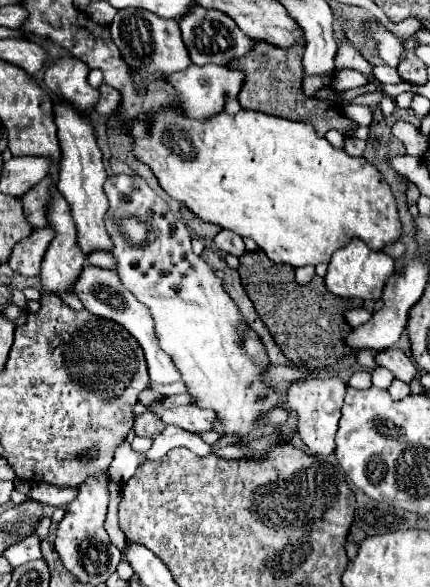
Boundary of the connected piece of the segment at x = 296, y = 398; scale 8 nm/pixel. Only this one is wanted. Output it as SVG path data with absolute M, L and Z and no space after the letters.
M339 377L329 379L307 379L307 381L295 381L291 383L285 399L287 407L297 415L297 433L307 445L309 453L327 459L335 451L335 433L337 423L341 417L341 405L345 397L345 383Z

